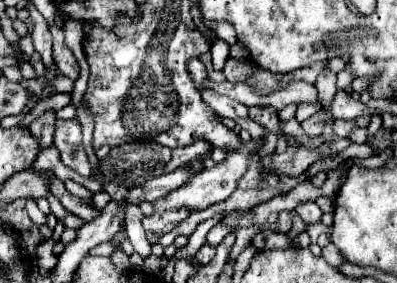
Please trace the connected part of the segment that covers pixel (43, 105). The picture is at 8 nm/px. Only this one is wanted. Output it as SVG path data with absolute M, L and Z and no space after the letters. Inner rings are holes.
M59 93L51 97L41 99L38 101L34 109L25 116L25 120L21 122L21 126L25 126L25 128L27 128L27 126L31 124L31 120L38 118L41 114L49 110L56 112L69 104L71 104L70 93Z

